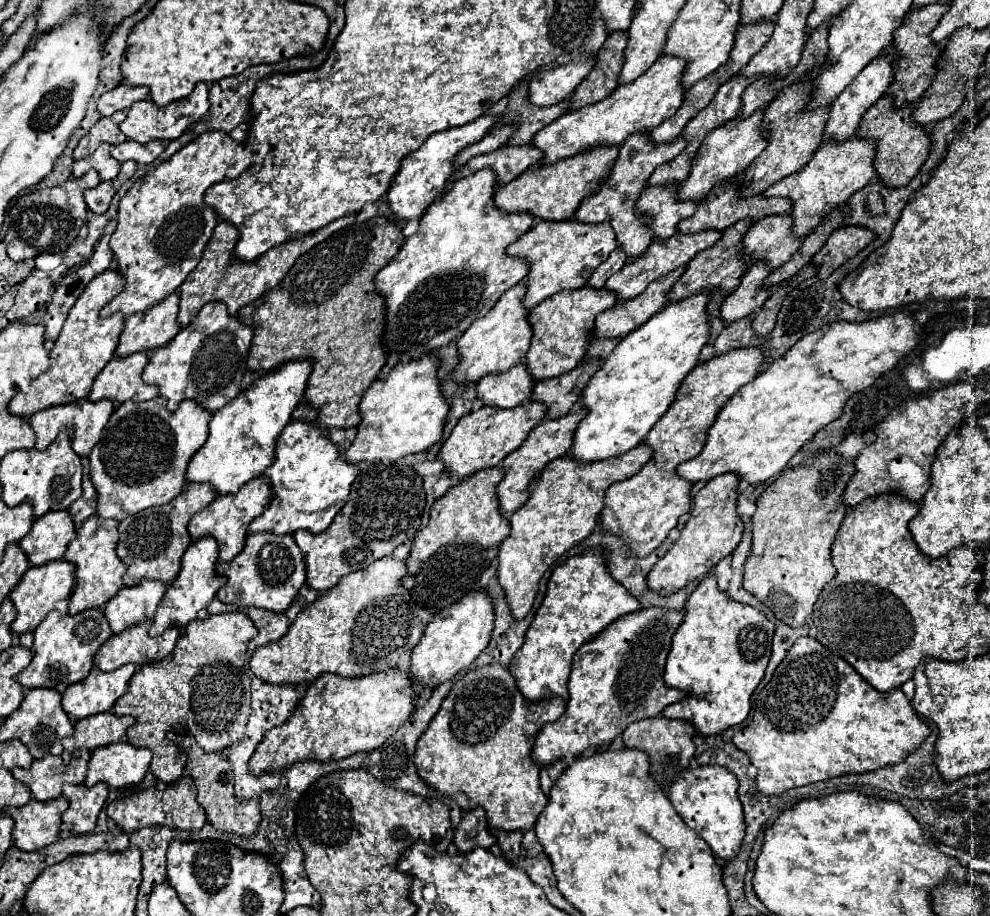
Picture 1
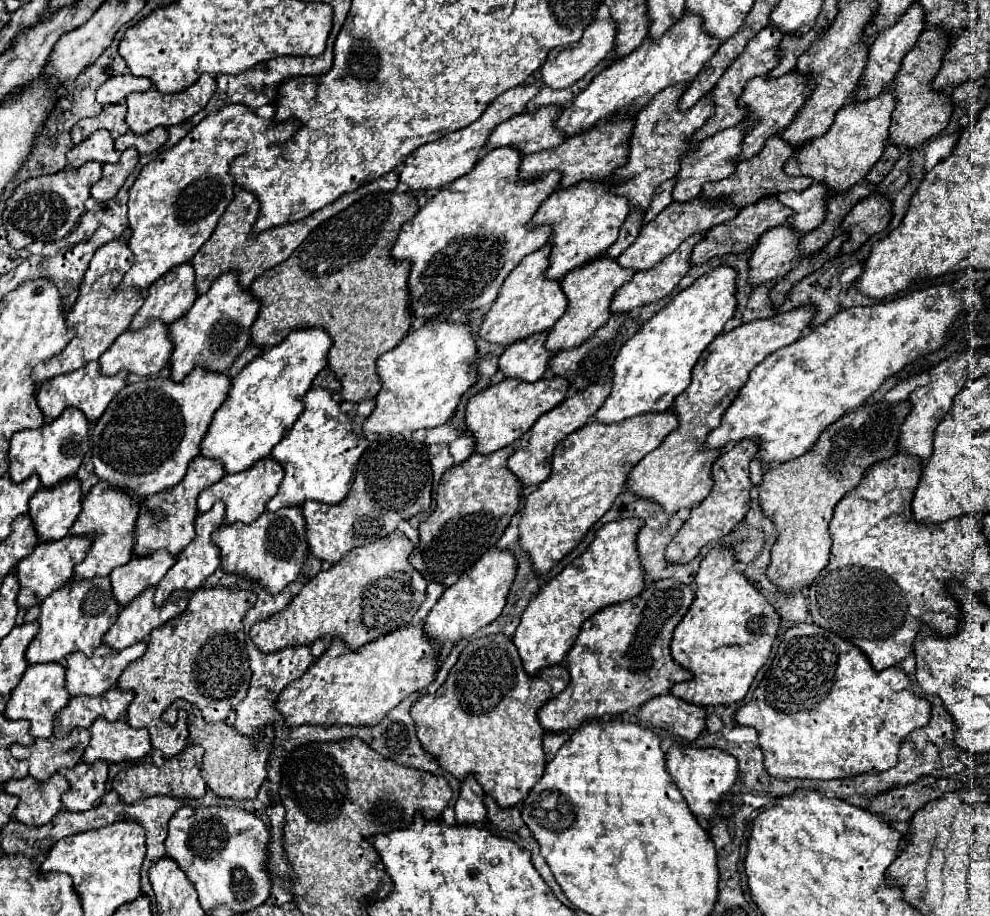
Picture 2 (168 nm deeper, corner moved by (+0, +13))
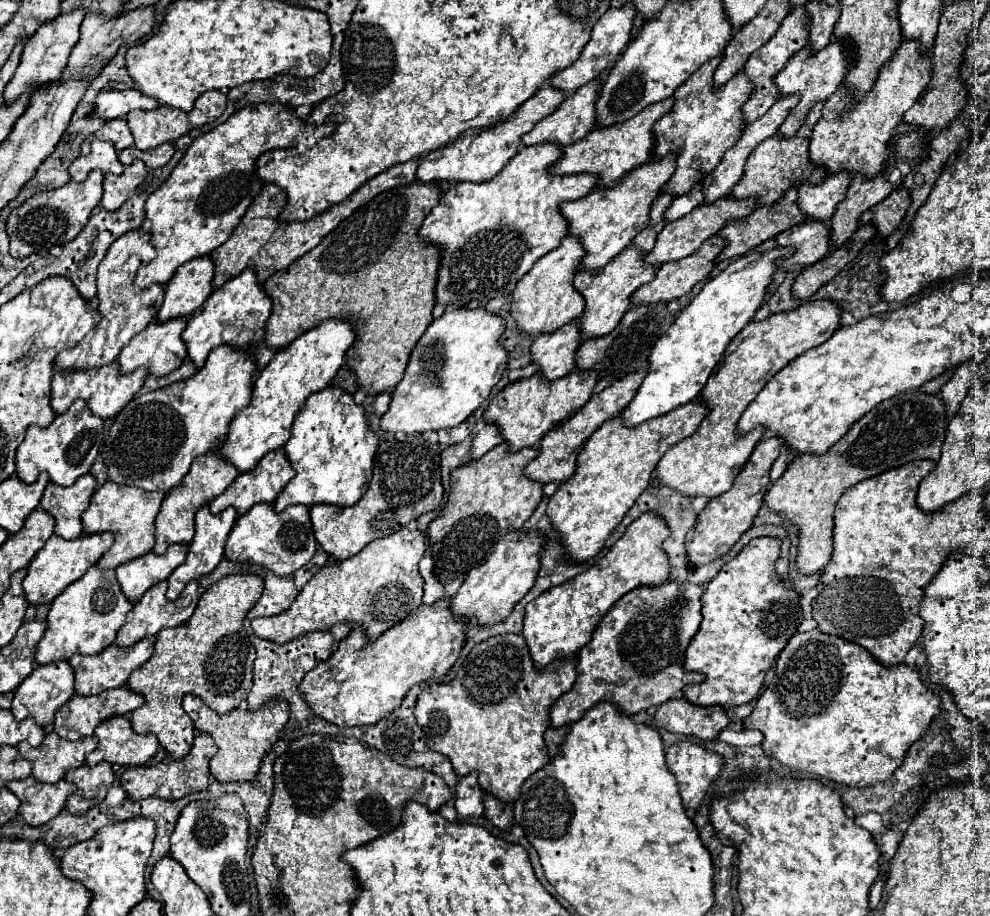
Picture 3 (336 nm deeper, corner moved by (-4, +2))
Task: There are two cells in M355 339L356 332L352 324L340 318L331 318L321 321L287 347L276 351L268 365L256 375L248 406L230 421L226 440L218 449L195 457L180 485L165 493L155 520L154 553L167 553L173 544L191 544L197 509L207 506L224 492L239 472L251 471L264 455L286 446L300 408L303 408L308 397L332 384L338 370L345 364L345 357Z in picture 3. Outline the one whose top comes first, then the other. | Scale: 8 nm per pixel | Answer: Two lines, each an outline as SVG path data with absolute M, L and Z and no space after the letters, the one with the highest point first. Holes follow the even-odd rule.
M331 318L321 321L287 347L277 350L268 365L256 375L248 406L230 421L226 440L218 447L220 456L239 472L247 472L254 469L267 453L285 447L300 408L308 397L332 384L338 370L345 364L345 357L355 339L352 324L340 318Z
M211 450L204 456L195 457L189 473L178 487L165 493L162 505L155 520L155 544L157 555L167 553L173 544L189 545L194 538L195 513L199 507L207 506L212 499L224 492L239 474L238 469L220 456L219 450Z

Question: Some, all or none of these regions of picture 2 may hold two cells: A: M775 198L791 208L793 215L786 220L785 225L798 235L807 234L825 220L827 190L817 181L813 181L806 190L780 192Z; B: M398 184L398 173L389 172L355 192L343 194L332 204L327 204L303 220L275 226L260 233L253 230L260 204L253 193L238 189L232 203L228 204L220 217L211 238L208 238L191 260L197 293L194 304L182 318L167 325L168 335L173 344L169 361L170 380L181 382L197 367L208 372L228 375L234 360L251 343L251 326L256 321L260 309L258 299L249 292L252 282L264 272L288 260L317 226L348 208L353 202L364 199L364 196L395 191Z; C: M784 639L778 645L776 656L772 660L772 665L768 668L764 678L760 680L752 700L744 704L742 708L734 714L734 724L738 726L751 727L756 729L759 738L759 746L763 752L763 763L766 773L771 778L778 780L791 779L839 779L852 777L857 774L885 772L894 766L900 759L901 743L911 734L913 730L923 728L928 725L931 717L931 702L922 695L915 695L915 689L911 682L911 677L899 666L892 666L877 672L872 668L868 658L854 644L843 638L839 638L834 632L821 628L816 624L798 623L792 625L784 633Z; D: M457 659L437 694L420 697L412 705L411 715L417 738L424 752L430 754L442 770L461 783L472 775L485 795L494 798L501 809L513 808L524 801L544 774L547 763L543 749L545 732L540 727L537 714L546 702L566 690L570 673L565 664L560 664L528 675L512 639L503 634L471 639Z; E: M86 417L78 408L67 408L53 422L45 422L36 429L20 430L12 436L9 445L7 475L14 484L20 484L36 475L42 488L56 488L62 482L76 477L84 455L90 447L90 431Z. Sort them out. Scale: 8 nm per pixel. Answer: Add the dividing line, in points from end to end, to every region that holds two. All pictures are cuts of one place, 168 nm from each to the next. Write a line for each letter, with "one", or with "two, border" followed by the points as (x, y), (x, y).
A: one
B: two, border (248, 289), (243, 289), (236, 274), (228, 271), (197, 296)
C: one
D: one
E: one

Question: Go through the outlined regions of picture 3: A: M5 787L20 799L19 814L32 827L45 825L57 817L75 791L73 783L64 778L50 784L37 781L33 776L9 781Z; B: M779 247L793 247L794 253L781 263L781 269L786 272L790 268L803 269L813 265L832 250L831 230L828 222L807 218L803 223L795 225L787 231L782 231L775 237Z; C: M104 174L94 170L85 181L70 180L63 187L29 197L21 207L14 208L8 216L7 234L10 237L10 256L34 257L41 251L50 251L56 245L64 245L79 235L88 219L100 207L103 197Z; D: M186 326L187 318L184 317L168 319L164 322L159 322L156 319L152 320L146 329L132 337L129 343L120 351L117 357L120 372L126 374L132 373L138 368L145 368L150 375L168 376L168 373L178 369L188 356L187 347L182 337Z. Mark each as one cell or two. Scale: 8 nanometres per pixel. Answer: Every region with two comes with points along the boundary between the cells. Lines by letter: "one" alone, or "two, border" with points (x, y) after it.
A: one
B: one
C: one
D: one

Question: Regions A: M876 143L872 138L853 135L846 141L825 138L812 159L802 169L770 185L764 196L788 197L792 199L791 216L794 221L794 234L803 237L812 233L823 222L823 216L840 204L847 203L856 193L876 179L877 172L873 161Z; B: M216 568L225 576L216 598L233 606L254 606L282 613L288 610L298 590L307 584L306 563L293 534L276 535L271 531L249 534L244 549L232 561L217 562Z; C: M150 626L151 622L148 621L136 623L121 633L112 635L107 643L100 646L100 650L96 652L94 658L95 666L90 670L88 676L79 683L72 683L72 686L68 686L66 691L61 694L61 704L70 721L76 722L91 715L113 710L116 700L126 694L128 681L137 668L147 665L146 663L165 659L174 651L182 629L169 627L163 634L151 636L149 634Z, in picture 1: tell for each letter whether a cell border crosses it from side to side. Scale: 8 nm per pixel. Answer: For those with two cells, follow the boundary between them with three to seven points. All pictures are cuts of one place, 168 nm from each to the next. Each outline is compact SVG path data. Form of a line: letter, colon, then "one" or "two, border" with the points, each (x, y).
A: one
B: one
C: two, border (95, 666), (105, 671), (111, 671), (131, 662), (137, 667)

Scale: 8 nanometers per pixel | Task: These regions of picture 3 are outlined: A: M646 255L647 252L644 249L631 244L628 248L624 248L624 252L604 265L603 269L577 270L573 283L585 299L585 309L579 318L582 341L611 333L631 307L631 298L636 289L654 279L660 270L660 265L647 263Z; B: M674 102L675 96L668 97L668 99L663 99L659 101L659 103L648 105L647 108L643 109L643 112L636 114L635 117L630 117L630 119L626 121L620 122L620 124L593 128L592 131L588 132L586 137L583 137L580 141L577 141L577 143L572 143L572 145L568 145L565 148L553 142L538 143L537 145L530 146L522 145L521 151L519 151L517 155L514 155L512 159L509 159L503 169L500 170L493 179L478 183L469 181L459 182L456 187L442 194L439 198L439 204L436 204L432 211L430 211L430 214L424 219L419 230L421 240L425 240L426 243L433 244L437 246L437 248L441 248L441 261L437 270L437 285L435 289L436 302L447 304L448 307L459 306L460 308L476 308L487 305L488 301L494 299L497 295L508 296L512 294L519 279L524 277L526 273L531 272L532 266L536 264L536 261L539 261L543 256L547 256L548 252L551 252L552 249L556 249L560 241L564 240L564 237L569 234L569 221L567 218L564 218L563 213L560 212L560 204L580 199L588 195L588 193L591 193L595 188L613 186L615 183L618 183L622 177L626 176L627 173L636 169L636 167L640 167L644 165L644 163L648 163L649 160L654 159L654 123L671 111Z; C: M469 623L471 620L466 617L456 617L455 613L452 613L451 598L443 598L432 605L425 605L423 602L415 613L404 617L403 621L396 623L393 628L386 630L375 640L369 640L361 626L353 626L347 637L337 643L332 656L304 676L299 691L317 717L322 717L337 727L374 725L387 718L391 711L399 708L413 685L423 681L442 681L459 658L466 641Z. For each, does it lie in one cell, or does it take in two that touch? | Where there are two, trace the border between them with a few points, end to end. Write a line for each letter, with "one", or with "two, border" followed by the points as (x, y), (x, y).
A: one
B: two, border (563, 148), (561, 156), (549, 170), (563, 174), (595, 174), (598, 177), (597, 187)
C: one

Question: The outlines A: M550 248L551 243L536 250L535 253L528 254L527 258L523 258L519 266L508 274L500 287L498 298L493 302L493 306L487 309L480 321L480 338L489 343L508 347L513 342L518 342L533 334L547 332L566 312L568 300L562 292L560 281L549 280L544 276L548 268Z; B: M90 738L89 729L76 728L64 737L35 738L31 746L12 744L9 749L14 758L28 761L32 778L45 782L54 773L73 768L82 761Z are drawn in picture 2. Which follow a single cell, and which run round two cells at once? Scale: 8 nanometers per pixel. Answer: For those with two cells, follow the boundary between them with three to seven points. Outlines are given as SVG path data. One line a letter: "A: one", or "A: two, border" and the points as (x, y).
A: one
B: one

